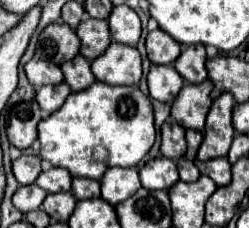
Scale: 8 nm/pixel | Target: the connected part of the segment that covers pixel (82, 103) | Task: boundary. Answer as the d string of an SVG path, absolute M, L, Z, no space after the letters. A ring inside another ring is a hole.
M95 82L85 90L71 92L57 112L39 122L39 142L41 158L69 170L71 176L99 180L111 166L137 166L155 142L151 98L137 86Z

